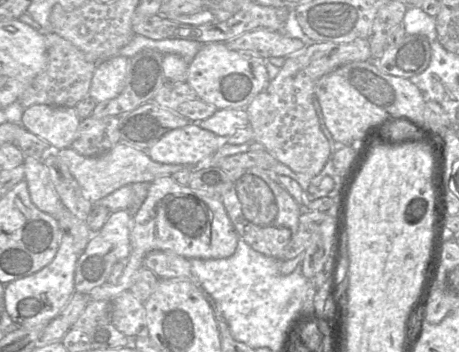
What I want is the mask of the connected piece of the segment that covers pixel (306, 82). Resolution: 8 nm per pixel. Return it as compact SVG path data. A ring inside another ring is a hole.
M355 39L350 43L309 42L306 47L285 57L285 62L277 76L268 82L268 85L244 108L249 118L249 126L253 130L254 141L264 145L276 160L297 173L308 176L318 175L330 156L330 144L323 134L319 119L313 106L315 86L326 74L336 68L351 62L371 60L370 45L367 39Z

